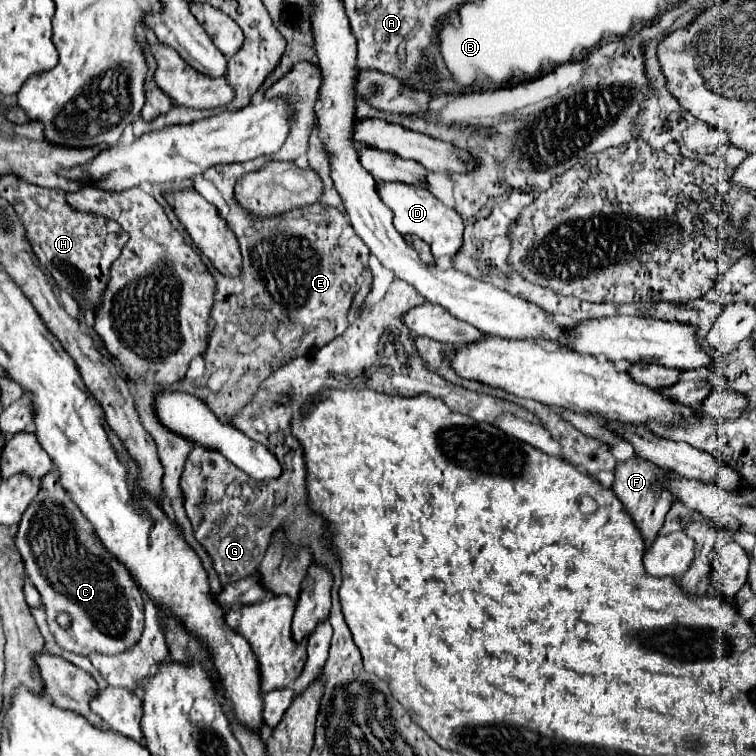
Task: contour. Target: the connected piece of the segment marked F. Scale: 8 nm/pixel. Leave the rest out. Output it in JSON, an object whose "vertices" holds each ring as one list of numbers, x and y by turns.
{"vertices":[[631,458,627,462,617,462,617,468,615,468,615,480,613,480,611,490,623,502,623,506,631,514,633,522,637,524,637,528,639,528,643,540,645,540,645,548,649,548,653,544,653,540,657,538,657,532,663,526,663,518,669,512,671,502,673,502,673,496,665,488,661,488,659,478,663,476,663,472,665,470,661,470,655,464,651,464,647,460,641,460,641,458]]}

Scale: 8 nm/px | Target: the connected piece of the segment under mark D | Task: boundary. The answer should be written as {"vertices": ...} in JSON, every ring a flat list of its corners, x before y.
{"vertices":[[383,182,377,184,377,194,385,206,395,212,395,228,399,234,415,234,431,246,433,256,453,256,461,248,463,240,463,220,453,210,439,202,429,190,417,188,403,182]]}

